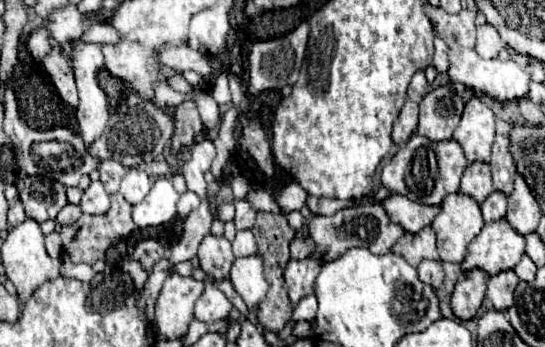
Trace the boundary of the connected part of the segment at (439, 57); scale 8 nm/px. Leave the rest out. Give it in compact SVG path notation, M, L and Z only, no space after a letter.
M435 37L435 52L433 56L433 66L438 73L445 73L449 68L448 60L449 47L445 45L443 39Z

